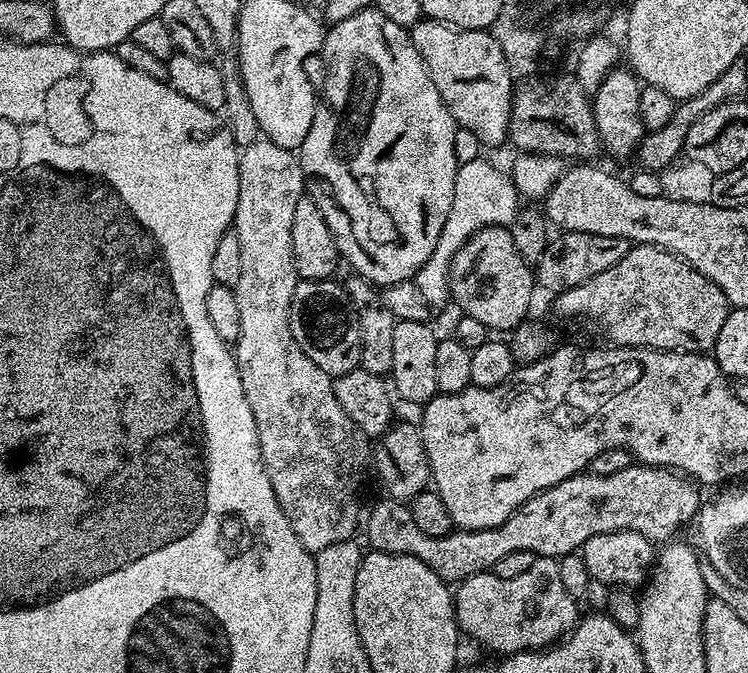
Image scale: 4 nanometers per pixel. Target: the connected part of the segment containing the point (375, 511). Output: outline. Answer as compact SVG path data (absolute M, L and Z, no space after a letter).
M634 462L626 470L618 470L618 474L594 474L591 470L585 470L578 476L566 478L566 482L558 482L558 486L550 486L546 490L542 490L534 498L530 498L522 506L518 506L518 510L514 510L514 514L510 514L510 518L506 518L506 522L502 522L502 526L494 526L486 530L474 530L466 532L463 530L453 530L447 532L445 536L435 536L434 534L426 534L414 522L414 518L410 514L408 504L399 500L389 500L380 498L380 501L373 506L372 509L367 509L366 519L362 524L362 532L368 535L368 548L374 552L385 552L386 554L394 554L395 556L413 556L418 558L418 562L422 562L426 566L430 566L430 570L434 570L434 574L438 574L438 578L443 580L449 586L459 585L461 580L470 578L474 574L482 574L483 572L491 572L494 562L499 562L501 558L506 558L506 554L514 554L515 552L532 552L538 558L559 558L561 556L571 556L579 553L583 549L584 543L590 538L594 538L594 534L606 534L607 532L637 532L646 537L647 540L653 542L668 542L673 539L683 524L693 523L694 517L699 513L702 507L702 499L700 500L701 489L689 477L670 468L654 468L650 464L642 464Z

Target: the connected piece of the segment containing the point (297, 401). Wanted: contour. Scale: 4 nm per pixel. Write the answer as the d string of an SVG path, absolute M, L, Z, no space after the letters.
M258 138L250 146L246 146L240 152L240 177L238 178L238 206L236 207L236 219L234 231L238 234L238 246L242 249L242 271L238 273L238 282L235 286L236 301L238 302L238 315L240 319L240 333L234 341L234 355L238 374L242 378L242 390L246 394L246 402L250 402L250 410L254 414L254 426L258 430L258 442L260 453L266 474L270 478L270 486L274 486L274 498L278 498L278 506L282 506L282 514L294 526L294 534L298 534L298 542L306 546L310 553L318 553L326 550L326 546L334 546L334 542L353 539L358 532L358 525L362 520L362 508L360 512L360 483L364 480L364 467L370 464L370 437L362 434L358 426L342 410L338 398L332 389L333 377L327 376L294 342L290 330L290 298L294 298L294 290L298 283L298 277L294 270L294 250L290 250L290 225L294 219L294 206L298 206L300 197L306 192L306 177L300 168L299 155L291 148L283 148L267 138Z

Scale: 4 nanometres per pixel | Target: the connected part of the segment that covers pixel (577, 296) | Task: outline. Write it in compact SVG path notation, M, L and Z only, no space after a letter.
M649 244L629 247L626 258L602 274L594 274L586 282L555 297L552 308L564 320L585 320L593 324L609 345L617 348L656 348L659 352L711 353L718 342L722 322L726 322L730 305L726 294L710 278L694 270L681 256Z

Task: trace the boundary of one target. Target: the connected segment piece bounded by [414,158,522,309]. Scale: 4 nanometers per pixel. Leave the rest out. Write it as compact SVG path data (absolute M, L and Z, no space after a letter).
M479 158L459 165L454 178L454 206L450 206L450 214L446 214L446 226L442 226L442 234L434 246L434 254L417 270L414 283L422 294L424 301L433 309L440 308L450 300L448 290L448 271L450 262L464 243L478 230L489 228L495 224L510 226L517 212L522 207L522 197L517 192L511 175L500 168L495 168L490 161Z

